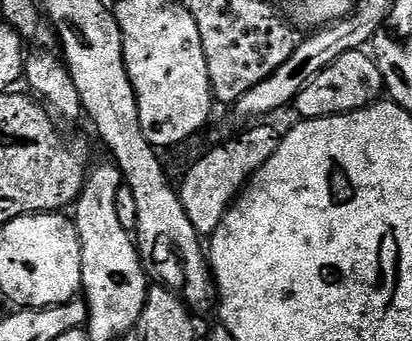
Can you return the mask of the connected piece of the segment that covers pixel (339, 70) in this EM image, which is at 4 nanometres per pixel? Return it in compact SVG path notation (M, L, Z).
M367 51L347 52L342 58L334 58L326 70L314 74L306 86L302 86L302 94L294 102L297 117L300 120L317 120L323 116L341 116L362 110L366 106L377 103L385 95L386 89L382 72L378 70L376 61Z

